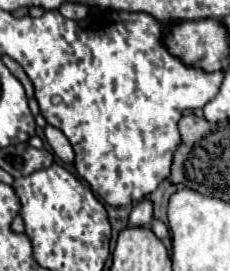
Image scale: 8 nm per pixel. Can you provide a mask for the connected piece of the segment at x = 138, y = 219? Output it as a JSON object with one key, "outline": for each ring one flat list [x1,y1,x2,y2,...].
{"outline":[[145,198,133,206,129,224,131,226,149,226,151,222,153,222,153,202,149,198]]}

